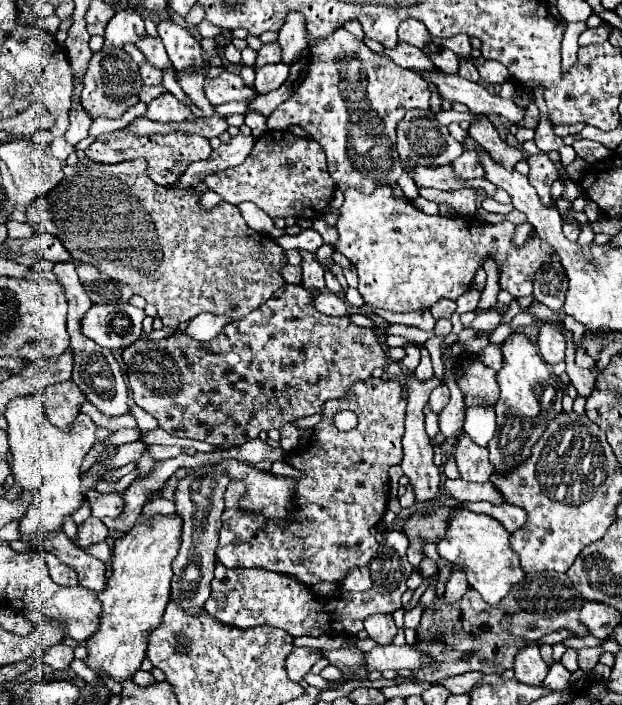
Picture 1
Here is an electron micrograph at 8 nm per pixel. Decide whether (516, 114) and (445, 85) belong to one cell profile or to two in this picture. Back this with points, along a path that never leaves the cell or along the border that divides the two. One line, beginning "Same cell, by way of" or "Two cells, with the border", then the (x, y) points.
Same cell, by way of (480, 105)

